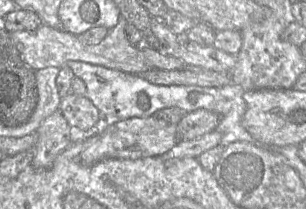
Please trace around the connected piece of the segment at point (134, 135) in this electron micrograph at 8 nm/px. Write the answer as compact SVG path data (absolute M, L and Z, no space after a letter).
M155 116L134 117L111 124L103 132L83 140L79 163L91 166L105 159L137 160L162 156L175 147L178 142L177 125L160 120Z

